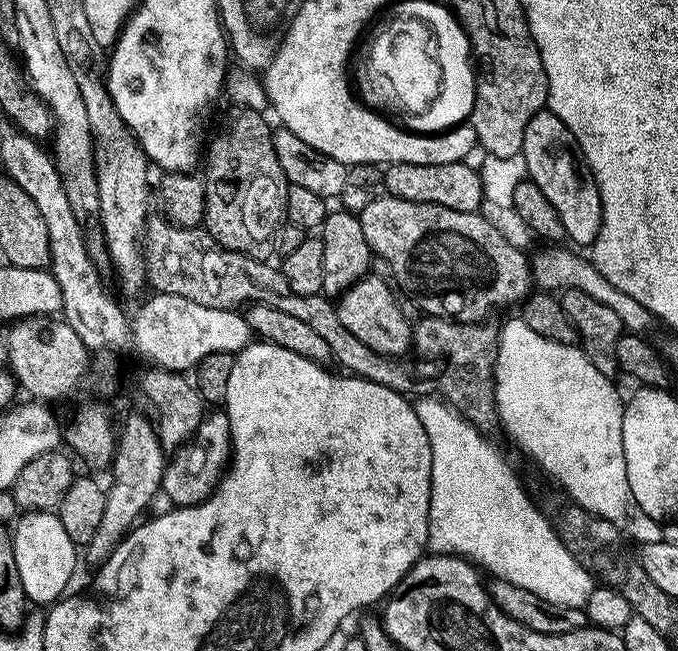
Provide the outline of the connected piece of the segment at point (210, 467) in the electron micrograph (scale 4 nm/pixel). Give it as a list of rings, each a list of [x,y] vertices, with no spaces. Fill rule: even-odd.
[[[209,411],[198,426],[196,435],[176,449],[171,459],[165,463],[164,477],[160,483],[163,495],[168,495],[173,500],[171,503],[177,508],[200,504],[215,491],[231,459],[232,435],[228,429],[227,411]]]

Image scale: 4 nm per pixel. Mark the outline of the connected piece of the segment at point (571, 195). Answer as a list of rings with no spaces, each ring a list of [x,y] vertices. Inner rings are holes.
[[[547,110],[530,118],[524,135],[523,154],[528,167],[527,179],[534,181],[538,190],[542,190],[546,198],[550,198],[550,206],[558,210],[565,237],[569,241],[572,239],[573,245],[591,246],[598,238],[598,230],[602,226],[600,191],[596,181],[586,171],[576,141],[562,118]]]

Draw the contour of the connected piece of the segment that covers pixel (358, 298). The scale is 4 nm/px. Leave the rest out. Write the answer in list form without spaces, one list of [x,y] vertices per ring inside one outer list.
[[[369,274],[351,284],[339,297],[336,313],[354,338],[366,342],[366,346],[378,354],[403,357],[407,353],[404,351],[412,348],[413,325],[403,317],[400,301],[390,294],[385,277]]]

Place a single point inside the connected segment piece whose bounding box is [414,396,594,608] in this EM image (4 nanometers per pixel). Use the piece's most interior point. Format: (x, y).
(480, 510)

